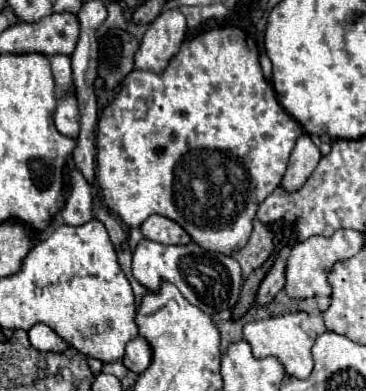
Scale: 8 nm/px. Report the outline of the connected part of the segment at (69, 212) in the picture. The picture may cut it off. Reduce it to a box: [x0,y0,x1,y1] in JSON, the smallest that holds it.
[61,169,93,225]

